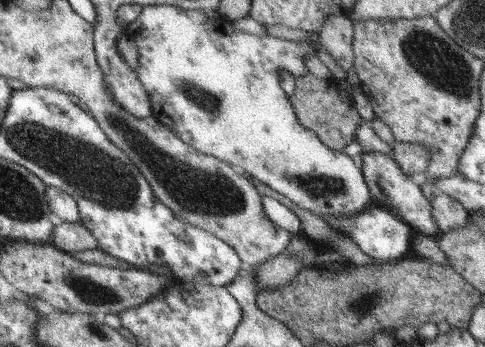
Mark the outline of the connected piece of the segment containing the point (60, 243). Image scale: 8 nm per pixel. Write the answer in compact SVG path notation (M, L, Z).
M80 220L69 223L61 221L60 226L54 229L50 242L71 254L94 251L99 248L97 238Z

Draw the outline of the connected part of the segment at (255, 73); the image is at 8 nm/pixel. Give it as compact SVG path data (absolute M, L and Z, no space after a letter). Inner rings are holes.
M174 5L149 6L143 7L135 22L126 26L126 34L137 46L139 61L136 72L151 98L153 116L168 124L168 128L174 127L193 149L248 174L316 216L338 217L364 210L371 190L364 184L363 172L342 151L336 152L331 146L324 146L314 131L306 130L299 117L294 116L293 104L288 102L280 86L282 70L290 72L295 79L309 72L307 55L318 57L317 48L308 41L244 34L235 31L231 22L220 20L217 13L215 22L210 22L205 13Z

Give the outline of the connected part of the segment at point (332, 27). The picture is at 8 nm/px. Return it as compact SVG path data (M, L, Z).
M338 12L320 29L319 40L323 49L349 75L353 75L355 56L353 55L353 22L347 12Z

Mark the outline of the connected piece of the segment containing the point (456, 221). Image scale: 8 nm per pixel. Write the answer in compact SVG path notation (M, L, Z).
M435 192L432 212L434 212L434 218L438 220L439 236L457 229L464 229L469 220L461 203L442 192Z

